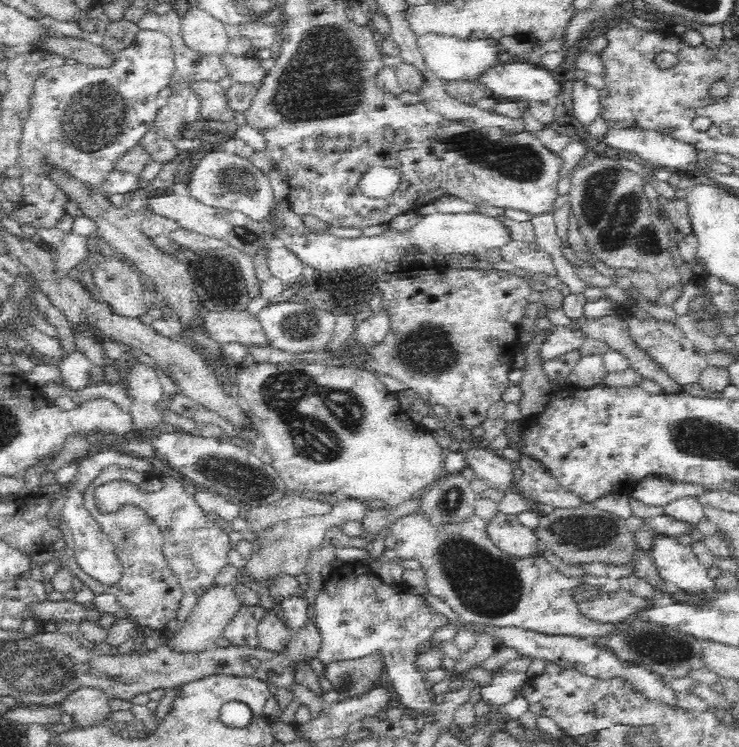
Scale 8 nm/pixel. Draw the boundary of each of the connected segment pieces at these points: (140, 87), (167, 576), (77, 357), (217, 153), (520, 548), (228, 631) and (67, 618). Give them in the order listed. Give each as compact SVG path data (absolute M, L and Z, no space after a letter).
M142 30L136 33L132 44L117 52L118 58L110 68L92 68L85 63L61 64L45 68L32 83L29 98L29 113L22 121L18 143L17 164L20 168L22 200L18 208L10 212L10 218L20 226L57 228L60 218L66 213L66 204L71 197L65 194L61 183L53 178L54 170L66 174L90 190L99 191L110 172L118 168L118 160L128 150L138 145L146 132L152 130L157 112L164 106L158 94L170 84L174 72L172 41L163 32Z
M107 464L98 476L92 481L84 499L84 506L90 511L90 514L98 521L99 526L106 536L107 542L115 546L115 554L121 566L120 578L115 583L102 584L100 581L93 579L85 573L80 565L76 562L74 552L75 544L73 541L73 533L61 531L59 536L65 540L64 556L62 561L71 571L73 576L78 577L82 582L86 583L90 589L96 593L108 593L118 597L119 603L126 611L127 616L133 619L139 627L148 629L162 629L166 623L172 618L176 618L183 592L177 576L169 567L167 560L162 554L162 546L164 544L164 535L160 526L154 523L154 519L148 515L148 511L140 508L132 503L124 503L117 506L112 512L104 512L96 506L96 488L105 486L109 482L122 480L133 482L138 490L144 493L159 492L163 488L161 477L156 477L151 471L133 472L133 480L131 480L130 467L122 468L116 464Z
M79 351L72 352L68 358L63 359L58 369L61 372L61 380L64 380L64 387L70 392L80 392L90 386L90 370L92 362Z
M228 142L218 145L202 157L194 157L194 160L198 160L198 164L194 164L194 168L190 170L191 178L188 189L192 197L204 205L242 212L253 220L262 222L270 218L270 212L276 208L269 178L254 164L256 150L250 158L242 158L234 154L232 150L234 150L234 143Z
M498 511L488 521L487 533L492 542L506 554L518 558L540 554L536 532L522 525L517 515Z
M254 600L245 604L226 626L223 637L232 645L258 647L257 626L263 612L264 609Z
M64 600L61 601L48 601L46 602L38 602L38 604L32 604L32 611L36 613L36 617L40 617L40 619L44 619L52 621L52 622L70 622L70 624L80 624L80 622L84 622L87 620L88 622L98 622L100 618L102 618L102 611L98 610L94 604L85 605L80 604L74 600Z

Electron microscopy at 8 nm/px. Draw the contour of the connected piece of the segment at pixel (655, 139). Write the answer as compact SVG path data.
M608 130L602 142L606 142L602 145L640 156L642 160L649 162L651 167L663 167L673 172L688 170L688 166L692 166L698 160L698 149L692 144L655 130Z

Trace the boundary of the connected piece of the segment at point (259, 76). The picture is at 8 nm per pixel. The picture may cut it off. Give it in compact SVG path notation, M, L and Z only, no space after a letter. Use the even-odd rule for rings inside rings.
M255 51L241 56L225 55L222 57L222 64L232 83L251 86L256 91L262 88L269 72L262 66L262 59L256 56Z

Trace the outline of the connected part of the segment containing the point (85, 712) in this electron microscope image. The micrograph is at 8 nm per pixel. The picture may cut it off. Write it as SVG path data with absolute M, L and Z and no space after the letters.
M84 686L72 690L62 699L61 708L72 717L79 728L109 723L111 708L109 696L98 688Z

